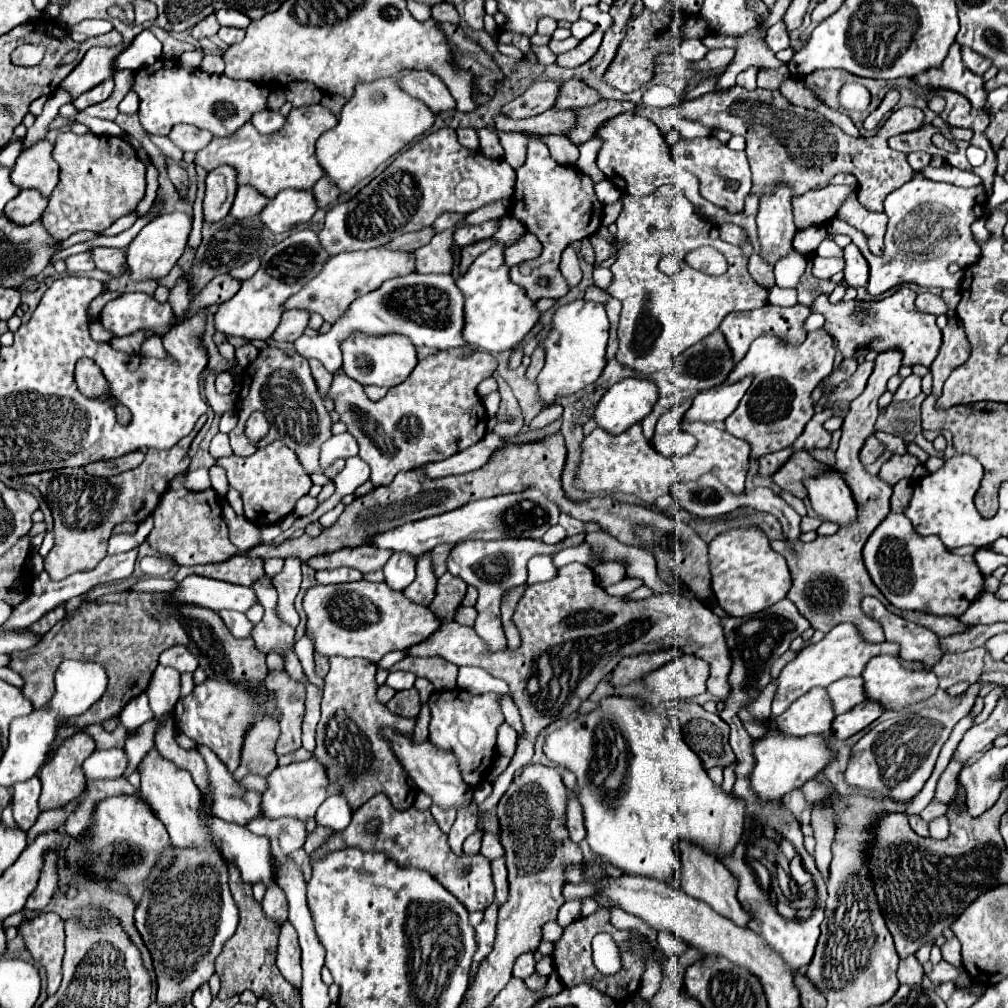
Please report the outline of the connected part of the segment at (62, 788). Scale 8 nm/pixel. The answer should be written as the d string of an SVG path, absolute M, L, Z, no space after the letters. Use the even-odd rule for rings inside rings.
M78 732L72 738L68 738L58 752L52 756L52 760L40 770L40 780L42 780L42 794L40 794L40 808L42 810L54 810L54 808L62 808L68 802L72 802L74 798L78 798L82 794L82 790L86 788L86 778L82 772L82 764L84 760L96 750L96 744L92 740L90 734L86 732Z

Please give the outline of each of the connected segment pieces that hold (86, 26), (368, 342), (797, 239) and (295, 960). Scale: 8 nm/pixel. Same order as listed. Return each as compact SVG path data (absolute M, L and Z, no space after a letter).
M82 20L80 24L72 26L70 28L70 36L76 40L76 42L82 42L90 36L98 36L98 34L106 34L110 32L114 26L110 20Z
M352 332L342 344L340 350L344 354L344 372L352 380L360 382L362 386L374 384L374 386L398 386L402 384L418 364L416 348L408 340L408 336L400 334L380 334L380 336L368 336L362 332Z
M806 228L806 230L802 230L802 232L798 232L794 236L792 246L800 254L810 254L810 252L814 252L818 248L824 234L826 234L826 228Z
M282 924L280 928L280 940L278 940L278 956L276 966L286 980L294 988L300 990L302 986L302 970L300 970L300 948L298 948L298 936L290 924Z

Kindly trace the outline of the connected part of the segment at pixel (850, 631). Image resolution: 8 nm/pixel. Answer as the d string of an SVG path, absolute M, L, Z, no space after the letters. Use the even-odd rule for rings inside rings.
M838 624L836 628L832 628L820 642L806 646L804 650L798 652L798 656L782 670L778 682L778 692L774 696L772 702L772 718L776 720L780 714L784 714L788 710L788 706L798 700L800 696L804 696L810 688L814 686L828 686L832 682L836 682L838 678L844 676L860 676L864 666L868 664L870 658L880 656L880 654L898 654L898 644L896 642L880 642L880 644L870 644L862 638L862 634L858 632L858 628L854 624ZM820 680L832 680L832 682L820 682Z

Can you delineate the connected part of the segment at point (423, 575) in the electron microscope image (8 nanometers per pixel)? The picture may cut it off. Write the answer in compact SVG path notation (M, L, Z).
M426 552L418 558L416 580L404 590L404 596L416 604L422 604L422 606L430 606L432 598L436 596L436 576L432 570L430 552Z

